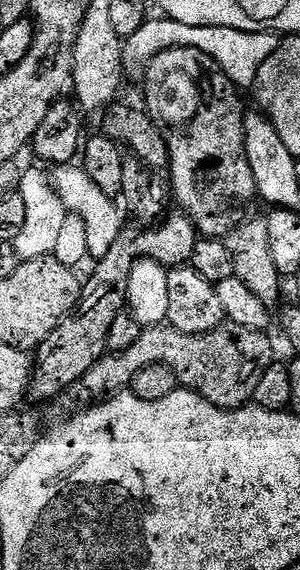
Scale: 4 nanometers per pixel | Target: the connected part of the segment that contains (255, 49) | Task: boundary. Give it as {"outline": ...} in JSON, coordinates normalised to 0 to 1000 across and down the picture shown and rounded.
{"outline":[[[497,33],[480,39],[447,61],[433,61],[410,74],[413,112],[410,119],[440,128],[463,130],[473,118],[490,116],[497,107],[557,86],[620,82],[657,86],[687,96],[700,96],[740,118],[760,140],[793,153],[850,151],[860,139],[860,118],[900,104],[900,96],[920,88],[923,60],[897,54],[887,58],[823,58],[803,51],[757,51],[753,47],[620,47],[620,40],[563,37],[557,33]]]}

